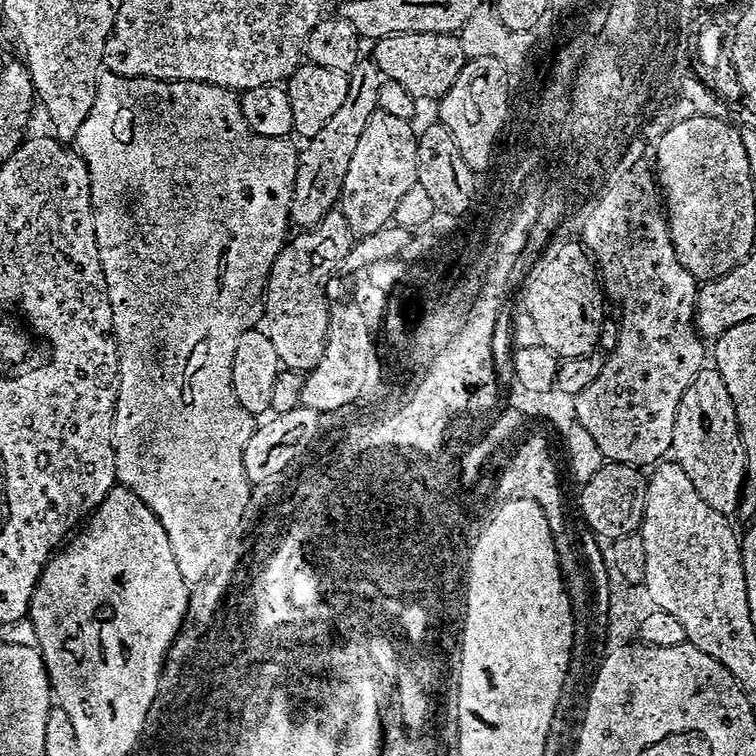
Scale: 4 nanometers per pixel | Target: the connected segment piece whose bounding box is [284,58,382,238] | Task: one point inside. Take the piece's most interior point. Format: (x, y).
(320, 168)

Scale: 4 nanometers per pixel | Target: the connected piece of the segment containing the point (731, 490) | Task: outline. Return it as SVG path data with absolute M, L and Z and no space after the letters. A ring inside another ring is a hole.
M715 367L701 368L694 382L686 386L686 394L682 394L682 402L678 402L678 414L674 418L671 455L686 472L686 478L690 478L706 506L725 514L739 509L746 475L744 443L730 390L726 390L726 382L722 382Z

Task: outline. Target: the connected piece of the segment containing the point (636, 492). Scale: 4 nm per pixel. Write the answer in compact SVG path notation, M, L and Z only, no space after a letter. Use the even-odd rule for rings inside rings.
M604 462L590 482L586 482L580 491L580 516L588 523L592 532L605 536L611 542L624 535L639 533L640 523L644 517L645 473L631 464L613 464Z

